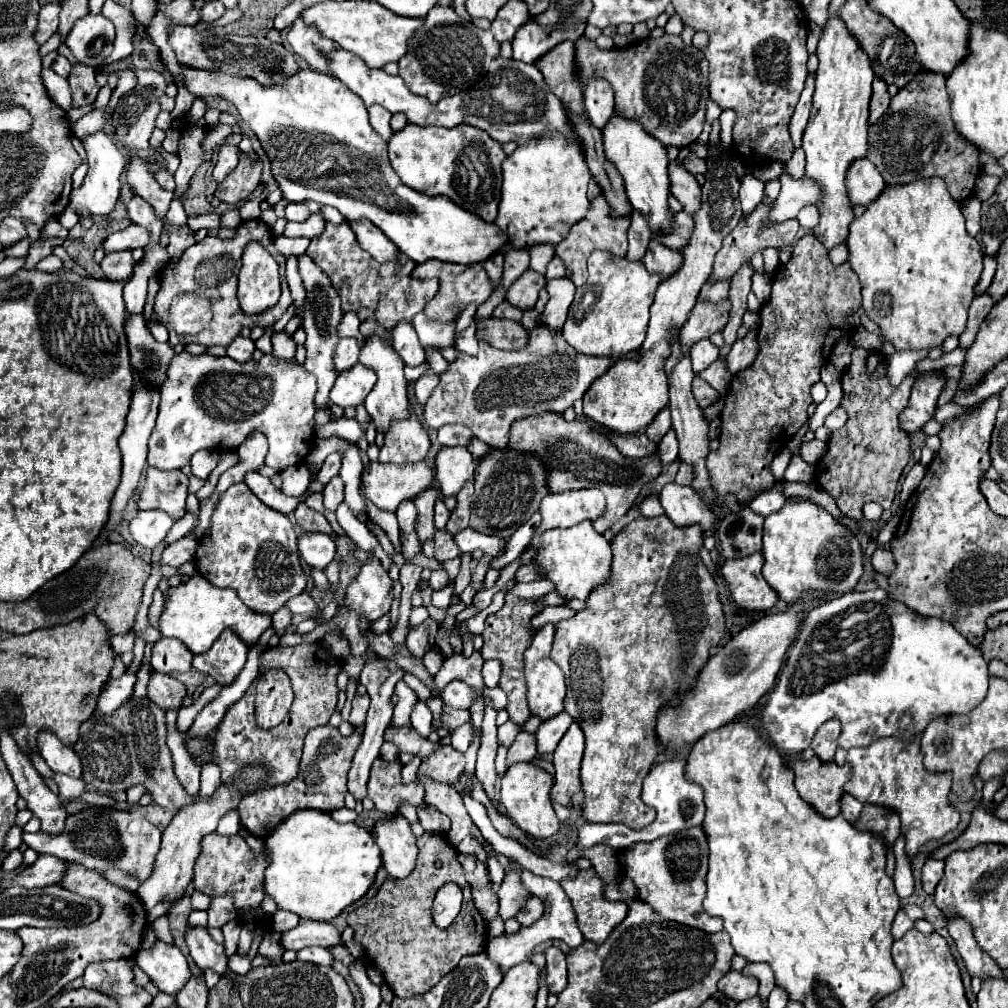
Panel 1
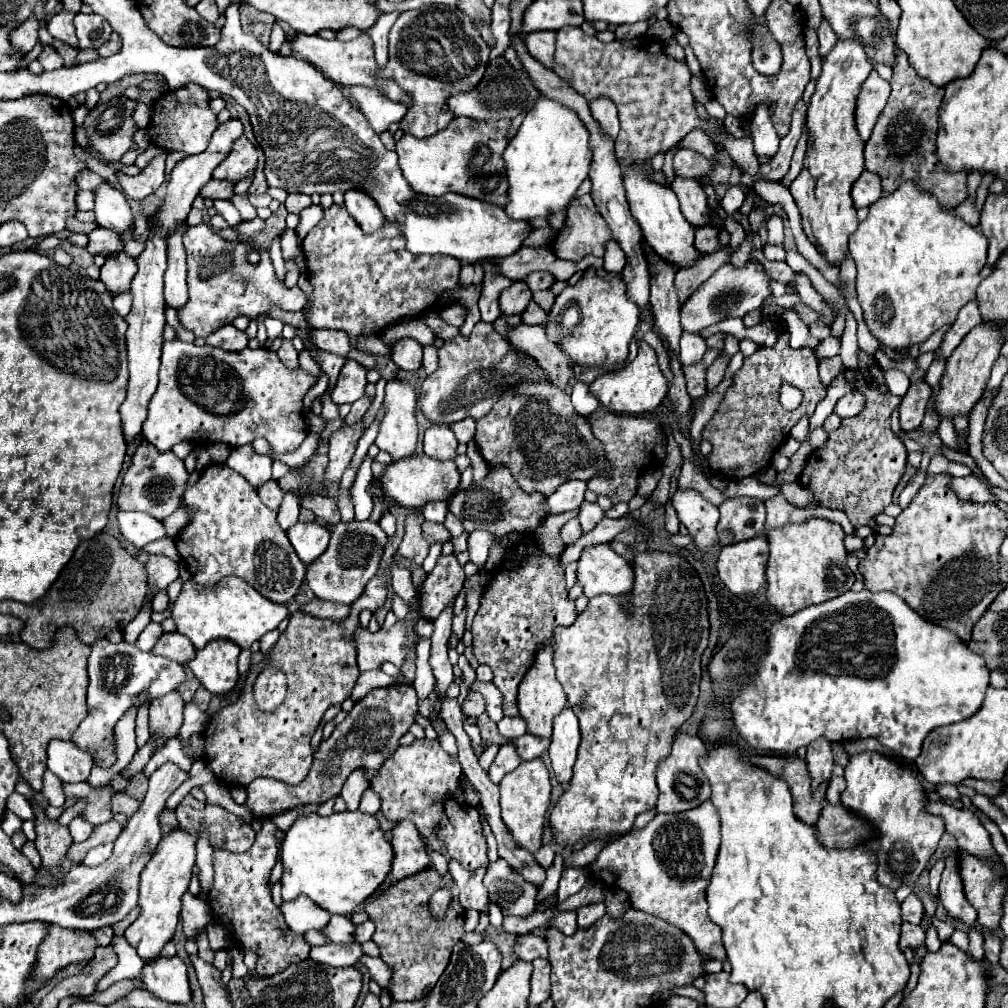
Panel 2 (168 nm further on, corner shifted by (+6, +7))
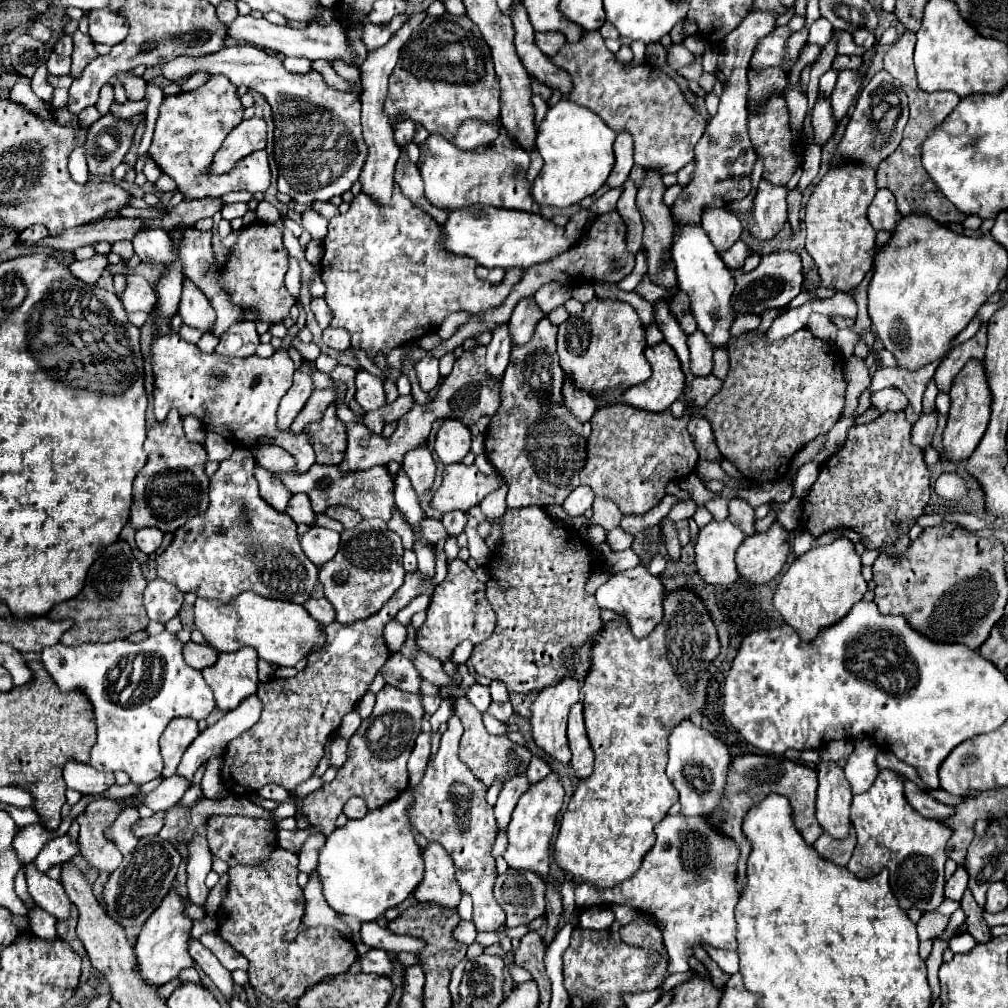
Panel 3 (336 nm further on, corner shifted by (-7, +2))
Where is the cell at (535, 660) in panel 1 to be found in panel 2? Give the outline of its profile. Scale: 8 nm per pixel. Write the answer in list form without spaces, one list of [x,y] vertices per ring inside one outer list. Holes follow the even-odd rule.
[[[544,644],[540,652],[536,652],[536,660],[532,668],[528,670],[528,676],[520,682],[518,688],[518,708],[520,716],[528,722],[528,732],[536,736],[550,736],[552,734],[552,720],[562,712],[566,706],[566,692],[562,684],[556,680],[556,670],[552,664],[552,648],[550,644]]]

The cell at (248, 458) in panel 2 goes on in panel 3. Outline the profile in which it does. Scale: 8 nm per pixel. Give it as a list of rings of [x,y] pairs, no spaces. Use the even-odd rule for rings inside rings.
[[[257,467],[255,469],[255,479],[259,481],[259,493],[261,497],[273,507],[273,509],[279,509],[279,511],[285,511],[289,499],[291,499],[291,493],[285,489],[285,485],[273,475],[269,473],[267,469],[263,467]]]

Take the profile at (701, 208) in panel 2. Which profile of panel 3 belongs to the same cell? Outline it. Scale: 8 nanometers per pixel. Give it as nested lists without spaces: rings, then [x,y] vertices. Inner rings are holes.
[[[705,209],[703,229],[711,239],[711,243],[715,245],[715,249],[719,249],[719,253],[723,253],[725,249],[731,249],[743,233],[741,221],[725,209]]]

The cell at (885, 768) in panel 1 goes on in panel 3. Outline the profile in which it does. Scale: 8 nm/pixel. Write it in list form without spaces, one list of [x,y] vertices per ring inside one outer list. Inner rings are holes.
[[[883,769],[869,791],[853,797],[851,821],[857,833],[857,845],[847,869],[859,879],[871,879],[879,871],[889,871],[891,889],[901,909],[919,909],[921,913],[935,911],[943,899],[945,887],[945,845],[951,829],[935,819],[921,817],[903,795],[903,775]]]

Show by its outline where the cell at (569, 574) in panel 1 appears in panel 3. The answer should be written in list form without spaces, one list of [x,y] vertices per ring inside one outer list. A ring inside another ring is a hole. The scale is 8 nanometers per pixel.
[[[643,565],[635,567],[635,569],[627,569],[621,573],[615,573],[613,577],[609,577],[609,581],[605,585],[601,585],[595,593],[597,597],[597,605],[601,609],[611,609],[621,613],[623,617],[627,617],[629,627],[633,631],[635,637],[647,637],[659,623],[663,617],[663,599],[665,599],[667,591],[663,587],[663,581],[655,575],[651,575]]]

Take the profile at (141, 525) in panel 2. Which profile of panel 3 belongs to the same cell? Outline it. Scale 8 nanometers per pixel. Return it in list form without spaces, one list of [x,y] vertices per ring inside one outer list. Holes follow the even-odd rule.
[[[145,527],[145,529],[139,529],[135,533],[135,541],[137,541],[137,549],[151,555],[159,549],[161,545],[161,539],[163,539],[163,533],[155,527]]]

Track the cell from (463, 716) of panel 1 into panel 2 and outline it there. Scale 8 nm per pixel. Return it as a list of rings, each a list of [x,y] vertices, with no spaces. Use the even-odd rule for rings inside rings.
[[[468,692],[466,700],[464,700],[464,704],[462,704],[462,712],[464,712],[466,716],[478,718],[478,716],[484,712],[484,700],[482,700],[482,696],[476,694],[476,692]]]

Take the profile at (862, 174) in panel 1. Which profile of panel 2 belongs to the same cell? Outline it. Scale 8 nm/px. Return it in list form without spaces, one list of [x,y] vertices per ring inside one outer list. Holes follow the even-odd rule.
[[[864,170],[860,174],[860,178],[856,180],[856,184],[852,186],[852,200],[854,206],[870,206],[872,202],[876,202],[882,196],[882,186],[880,186],[880,176],[876,176],[874,172]]]

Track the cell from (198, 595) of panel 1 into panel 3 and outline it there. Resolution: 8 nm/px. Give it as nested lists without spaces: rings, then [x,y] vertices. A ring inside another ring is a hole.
[[[251,591],[241,593],[231,603],[217,603],[209,599],[197,599],[195,625],[203,631],[209,645],[217,651],[237,651],[245,645],[257,649],[259,657],[271,665],[295,667],[303,657],[325,645],[325,633],[317,619],[313,619],[303,605],[289,601],[275,601],[255,595]]]

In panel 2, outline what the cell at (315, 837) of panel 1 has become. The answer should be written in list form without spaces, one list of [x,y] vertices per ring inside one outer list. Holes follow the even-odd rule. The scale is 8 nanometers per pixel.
[[[356,810],[330,816],[316,812],[298,816],[280,842],[282,900],[290,902],[304,894],[330,914],[350,914],[384,882],[392,856],[390,842],[370,814]]]

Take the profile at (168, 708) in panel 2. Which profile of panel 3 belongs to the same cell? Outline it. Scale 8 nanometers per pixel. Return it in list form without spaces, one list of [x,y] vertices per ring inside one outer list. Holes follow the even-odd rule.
[[[173,719],[161,735],[161,755],[165,761],[163,777],[171,777],[177,771],[177,765],[189,743],[199,735],[195,719]]]

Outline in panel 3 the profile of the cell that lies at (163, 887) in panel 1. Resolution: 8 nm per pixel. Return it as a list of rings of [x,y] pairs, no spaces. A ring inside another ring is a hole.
[[[175,889],[163,899],[163,903],[155,909],[155,913],[145,921],[137,943],[135,943],[135,957],[137,957],[137,971],[153,987],[161,987],[179,977],[179,973],[187,967],[193,967],[195,961],[187,951],[187,941],[191,933],[191,919],[183,913],[185,905]]]

